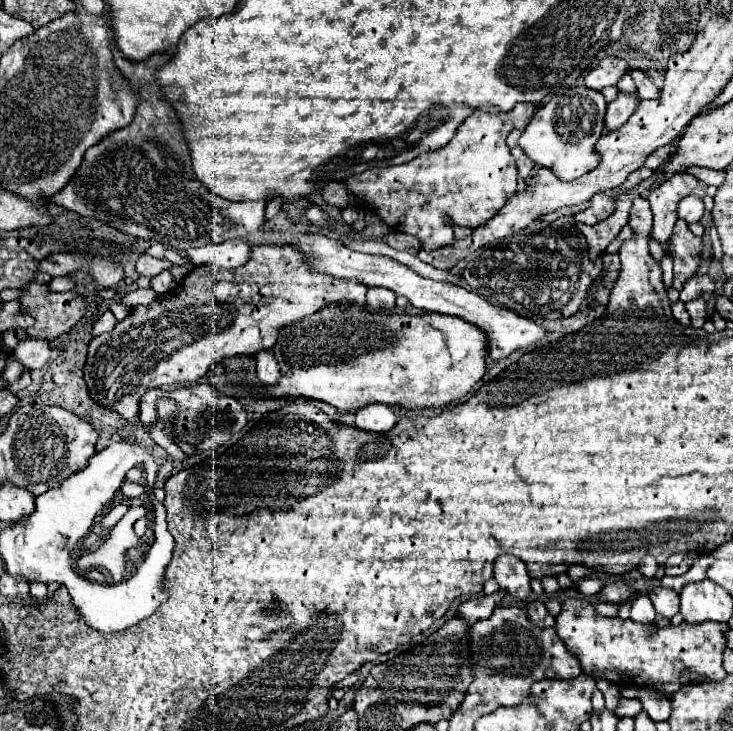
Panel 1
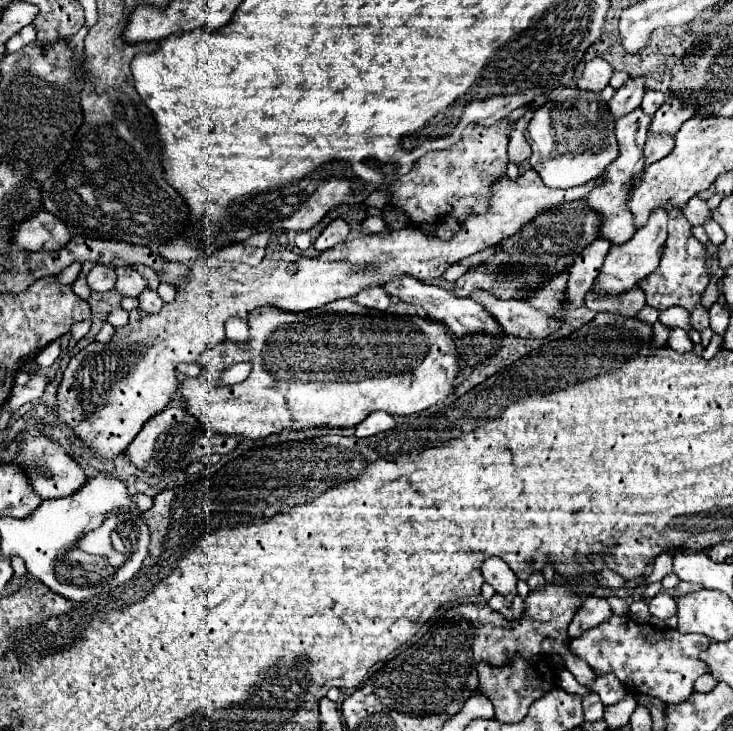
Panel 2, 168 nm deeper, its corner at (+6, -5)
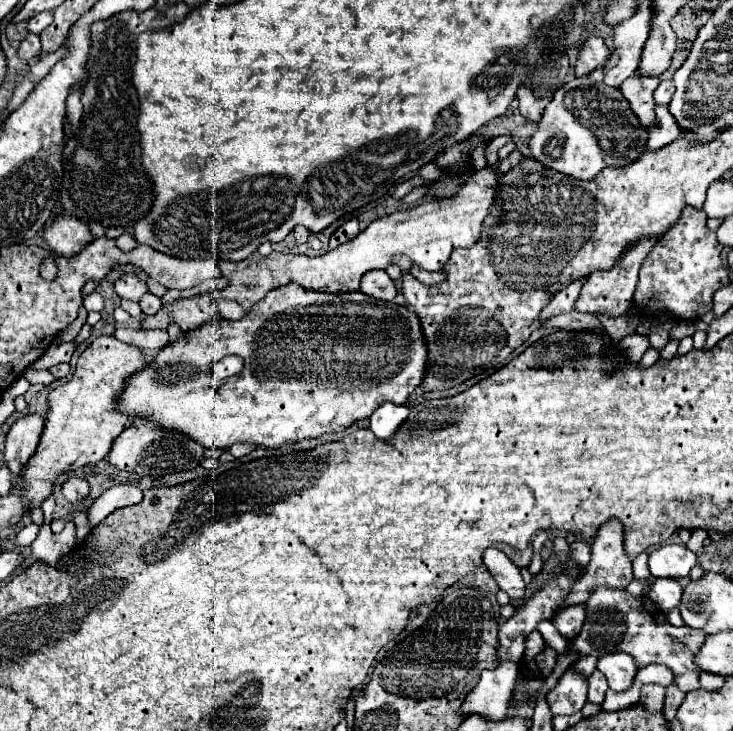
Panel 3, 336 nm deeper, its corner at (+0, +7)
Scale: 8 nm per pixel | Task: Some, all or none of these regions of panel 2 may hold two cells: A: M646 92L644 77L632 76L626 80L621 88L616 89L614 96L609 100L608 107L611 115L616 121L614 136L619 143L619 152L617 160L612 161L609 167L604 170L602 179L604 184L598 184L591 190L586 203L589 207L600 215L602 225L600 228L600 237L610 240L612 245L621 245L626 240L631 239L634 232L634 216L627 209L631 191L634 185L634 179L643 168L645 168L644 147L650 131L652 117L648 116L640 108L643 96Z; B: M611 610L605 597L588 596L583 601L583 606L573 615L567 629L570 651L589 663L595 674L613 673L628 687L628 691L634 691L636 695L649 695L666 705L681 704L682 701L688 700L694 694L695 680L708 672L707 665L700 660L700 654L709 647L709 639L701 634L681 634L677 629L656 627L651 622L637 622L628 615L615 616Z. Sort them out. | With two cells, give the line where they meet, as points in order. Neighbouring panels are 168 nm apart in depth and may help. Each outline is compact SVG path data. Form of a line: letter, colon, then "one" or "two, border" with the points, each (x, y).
A: two, border (639, 107), (635, 107), (627, 114), (615, 120)
B: two, border (611, 615), (590, 628), (570, 639)

